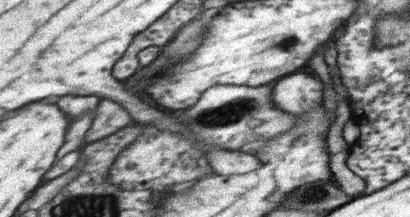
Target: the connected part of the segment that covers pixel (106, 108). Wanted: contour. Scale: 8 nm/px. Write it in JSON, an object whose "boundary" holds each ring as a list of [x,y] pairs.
{"boundary":[[[101,100],[101,106],[97,106],[97,116],[93,118],[91,128],[83,134],[83,144],[105,138],[116,133],[119,128],[124,128],[132,118],[127,118],[127,112],[109,100]]]}

